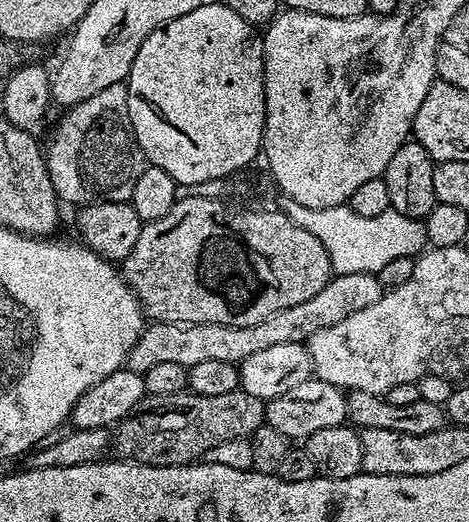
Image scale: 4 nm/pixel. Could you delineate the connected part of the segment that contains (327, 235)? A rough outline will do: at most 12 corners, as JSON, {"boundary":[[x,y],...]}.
{"boundary":[[349,205],[285,214],[324,244],[334,274],[377,274],[427,245],[425,225]]}

